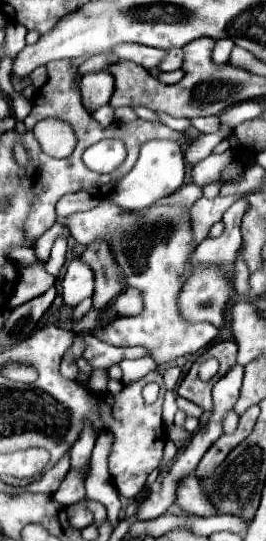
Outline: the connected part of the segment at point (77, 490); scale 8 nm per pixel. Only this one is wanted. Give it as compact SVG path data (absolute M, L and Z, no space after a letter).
M69 470L67 476L65 476L65 480L61 482L59 490L55 492L55 500L61 502L63 506L71 506L71 504L81 502L85 498L83 480L85 480L85 472Z

